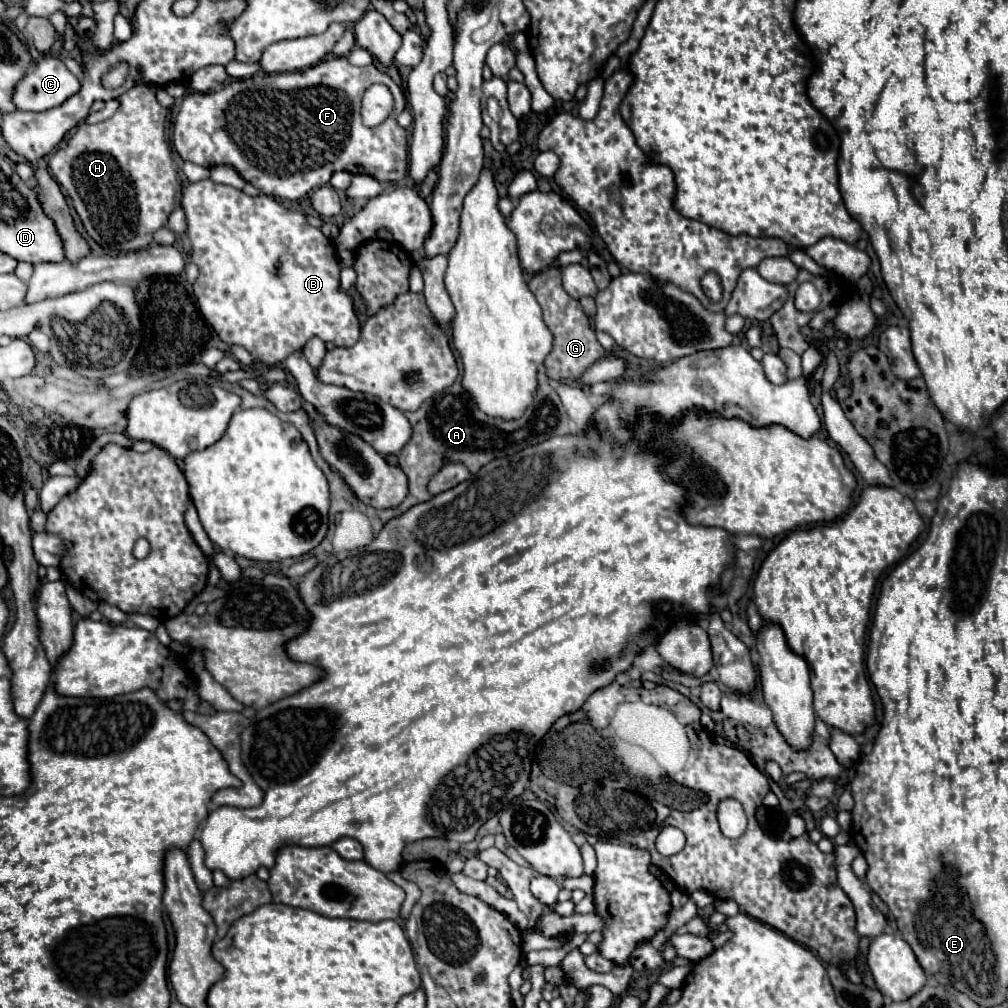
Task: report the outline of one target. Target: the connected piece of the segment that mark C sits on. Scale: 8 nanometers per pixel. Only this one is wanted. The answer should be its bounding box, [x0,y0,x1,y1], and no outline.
[12,55,80,111]

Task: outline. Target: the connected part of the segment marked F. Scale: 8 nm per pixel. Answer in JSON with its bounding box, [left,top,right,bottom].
[172,57,408,199]

